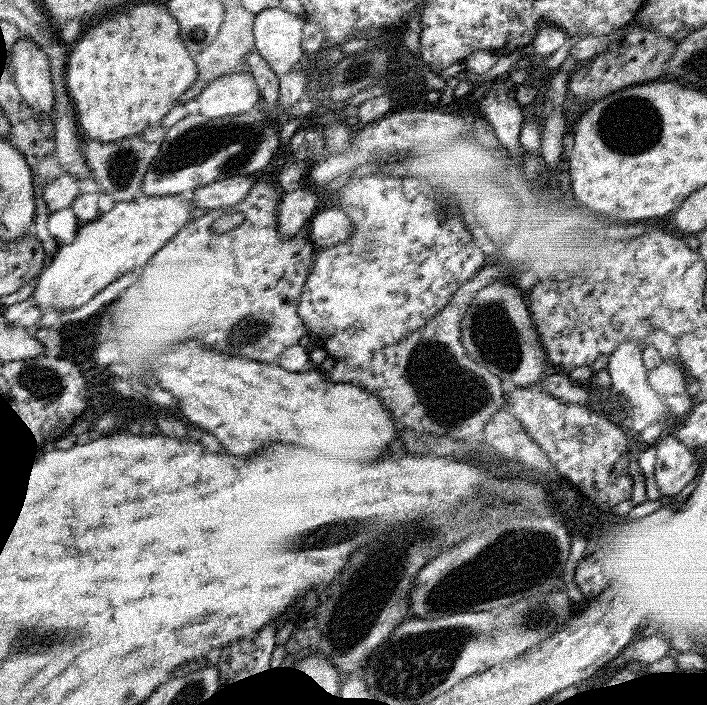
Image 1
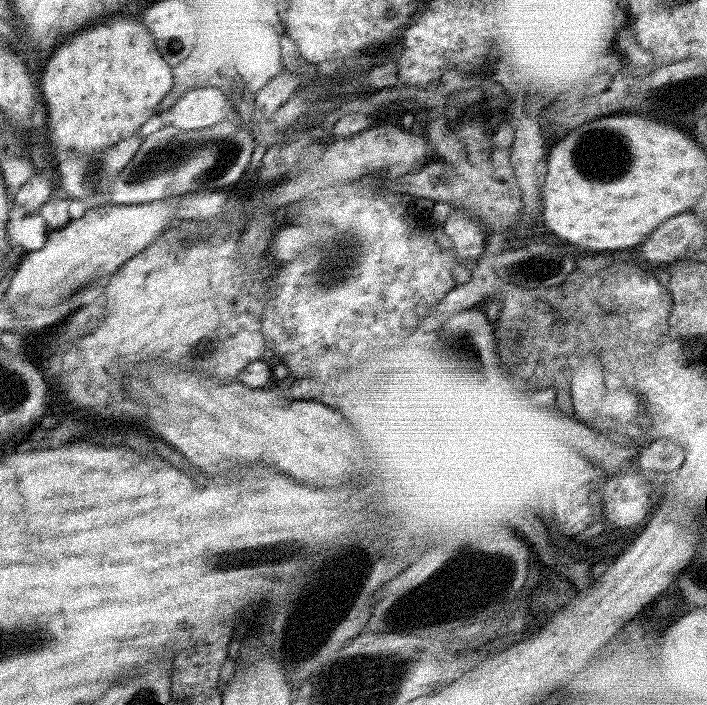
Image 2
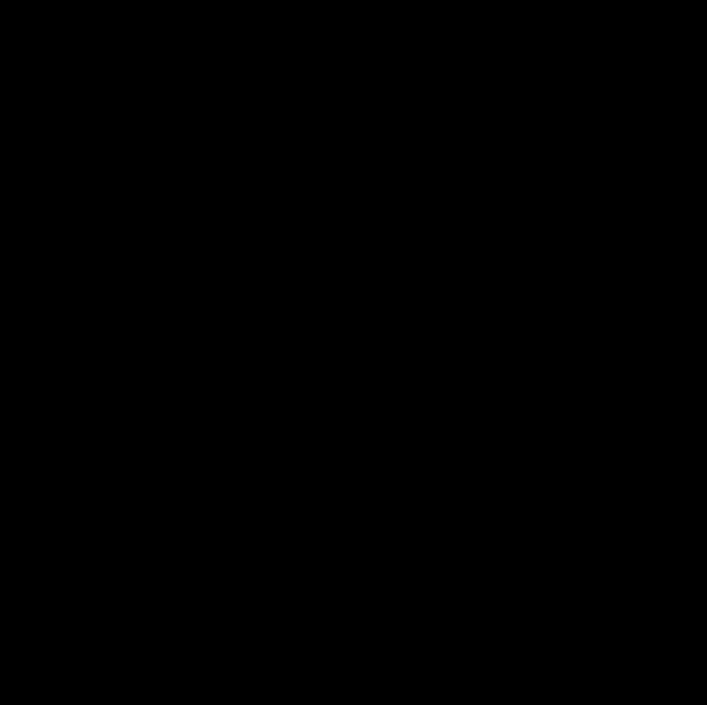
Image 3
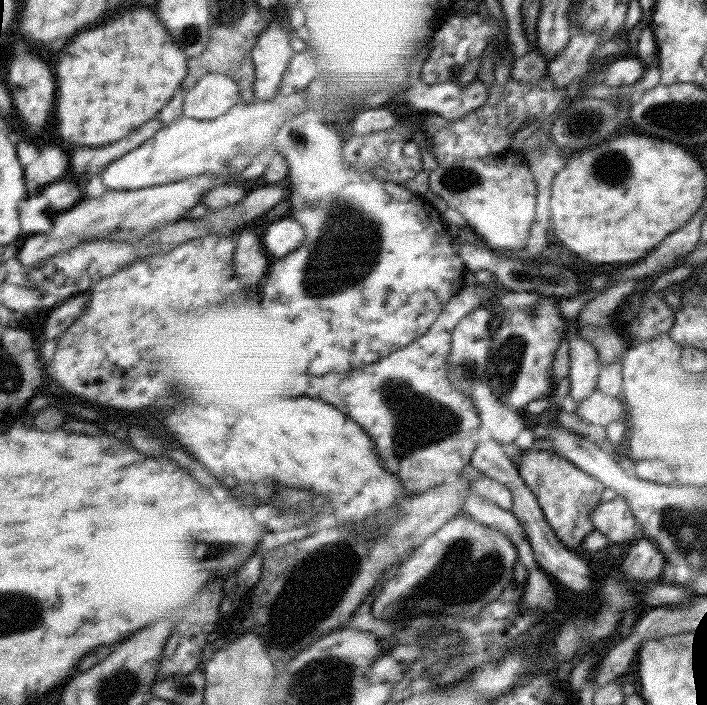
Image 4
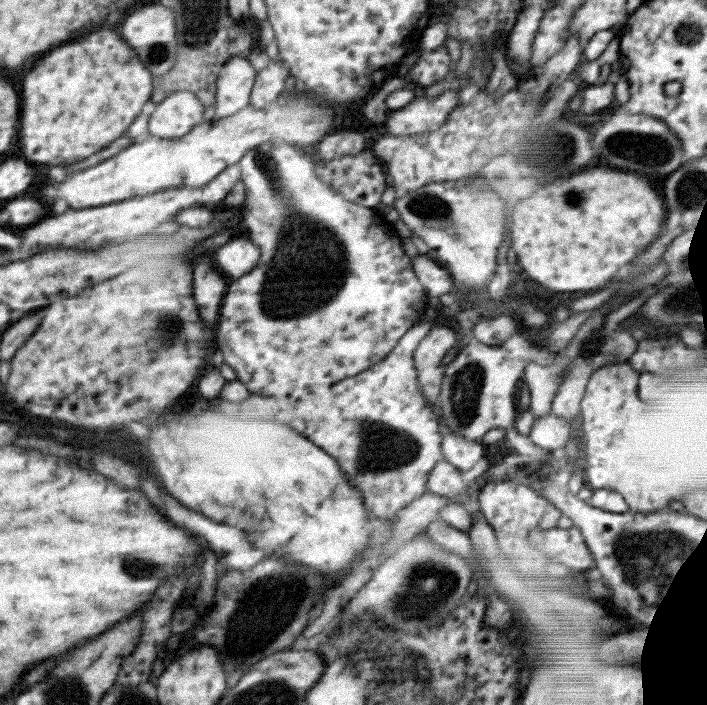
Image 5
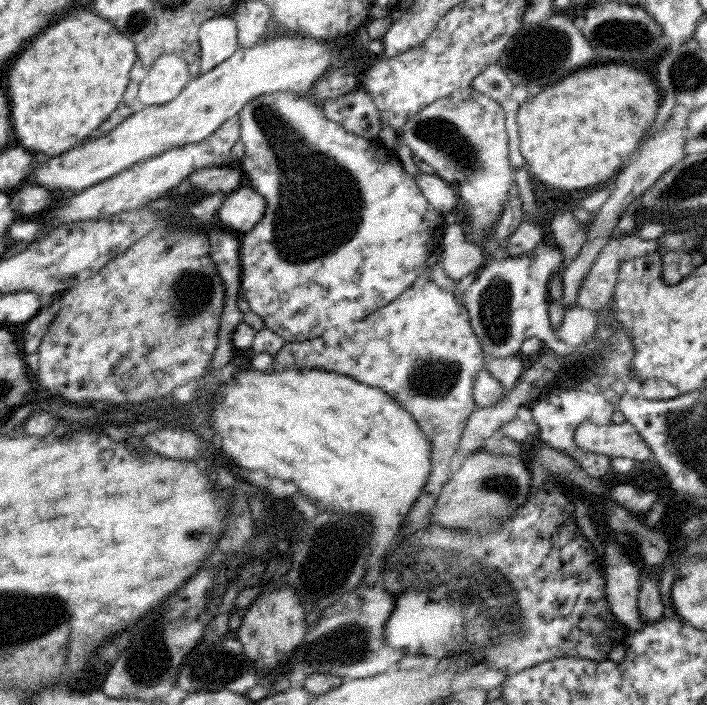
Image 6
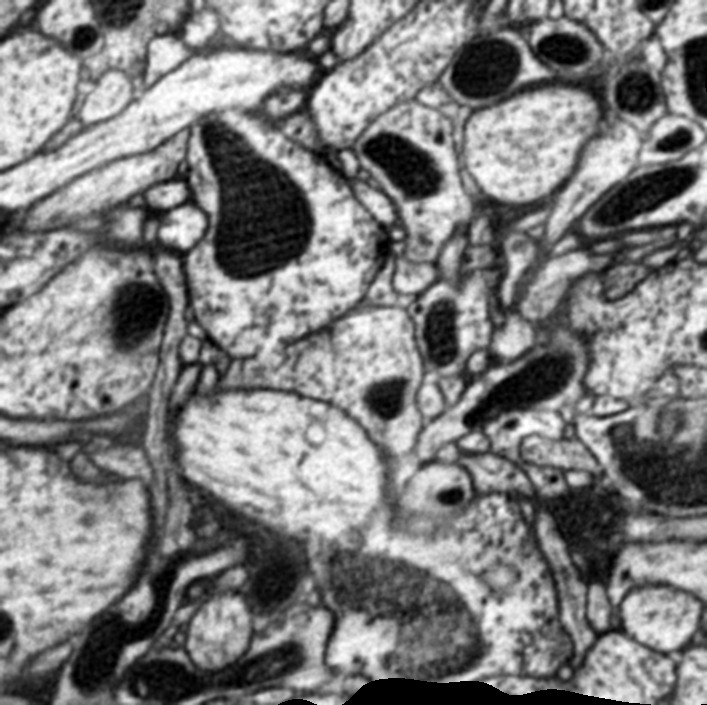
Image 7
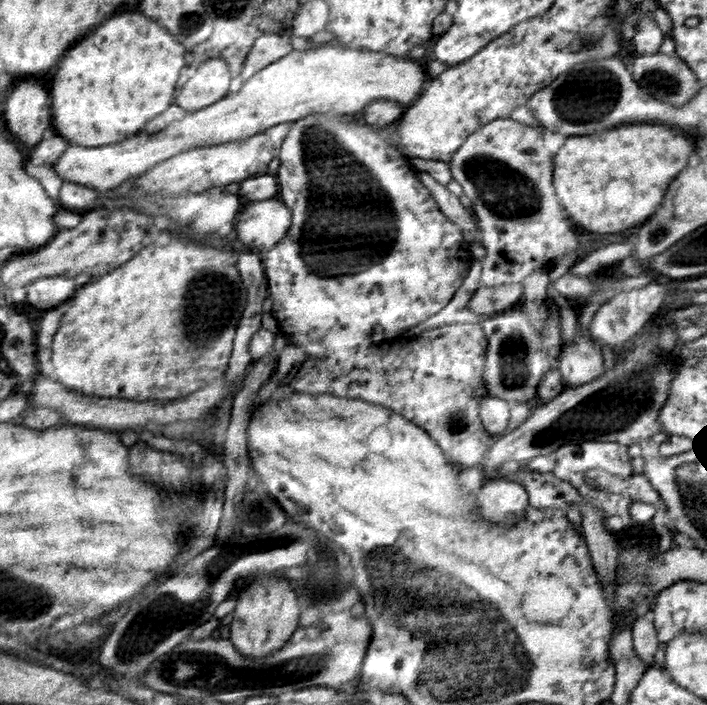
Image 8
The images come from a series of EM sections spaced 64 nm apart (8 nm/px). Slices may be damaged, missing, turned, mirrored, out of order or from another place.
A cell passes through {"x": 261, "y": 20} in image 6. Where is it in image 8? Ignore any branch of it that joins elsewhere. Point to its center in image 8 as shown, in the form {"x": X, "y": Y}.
{"x": 313, "y": 16}

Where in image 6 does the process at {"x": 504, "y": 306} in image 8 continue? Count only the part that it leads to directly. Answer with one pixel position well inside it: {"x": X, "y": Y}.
{"x": 461, "y": 259}

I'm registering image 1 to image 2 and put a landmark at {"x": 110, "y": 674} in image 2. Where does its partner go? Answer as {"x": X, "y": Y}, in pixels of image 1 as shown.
{"x": 159, "y": 665}

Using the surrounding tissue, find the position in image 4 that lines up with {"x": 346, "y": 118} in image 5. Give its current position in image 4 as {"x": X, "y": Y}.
{"x": 379, "y": 95}

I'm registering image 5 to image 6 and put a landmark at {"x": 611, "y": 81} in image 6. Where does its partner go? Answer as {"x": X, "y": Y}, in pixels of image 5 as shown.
{"x": 615, "y": 190}

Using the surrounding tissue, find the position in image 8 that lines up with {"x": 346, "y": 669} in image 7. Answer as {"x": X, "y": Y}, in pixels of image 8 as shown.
{"x": 386, "y": 678}

